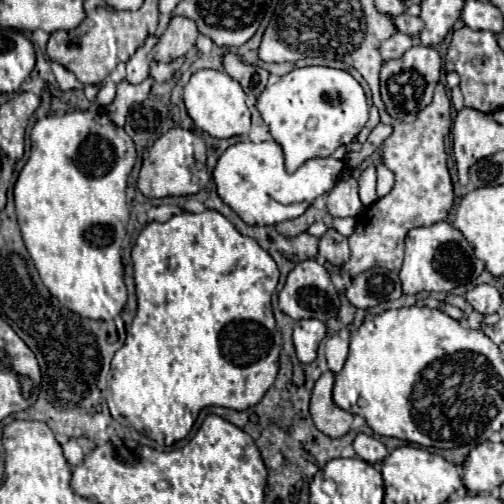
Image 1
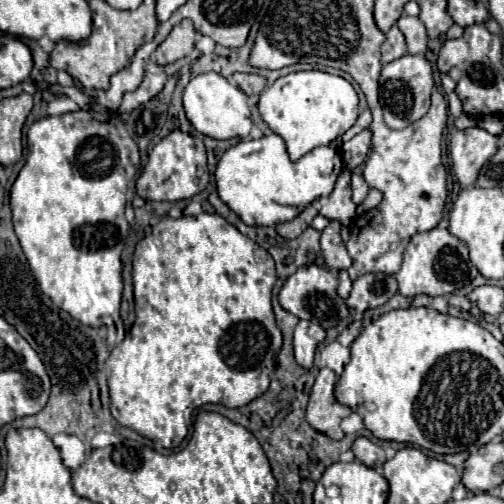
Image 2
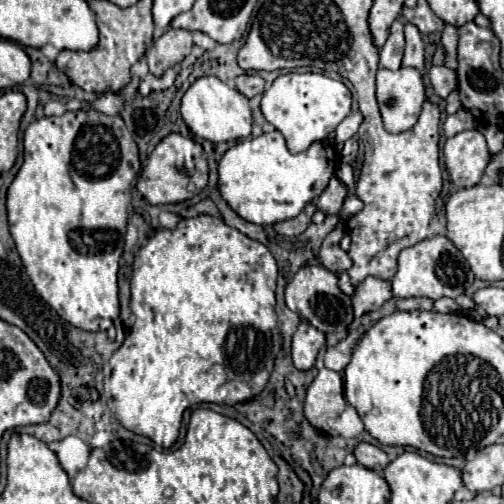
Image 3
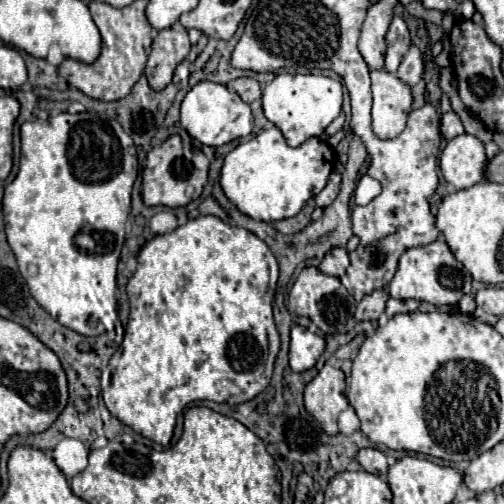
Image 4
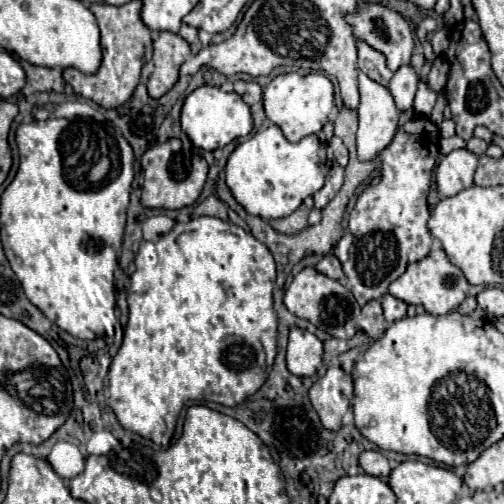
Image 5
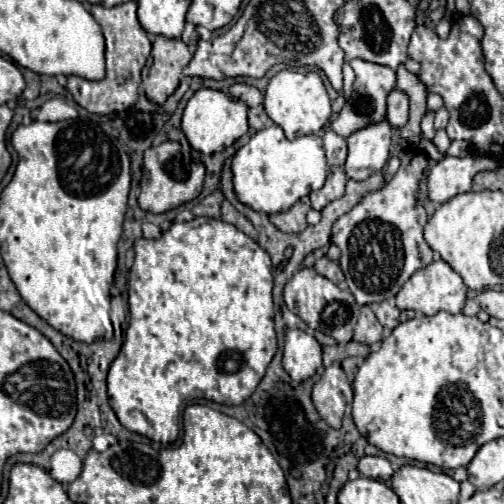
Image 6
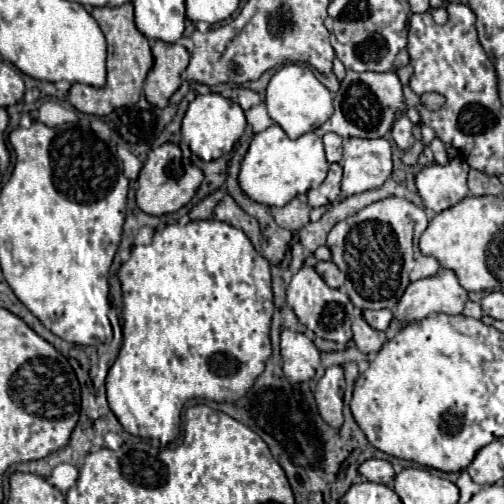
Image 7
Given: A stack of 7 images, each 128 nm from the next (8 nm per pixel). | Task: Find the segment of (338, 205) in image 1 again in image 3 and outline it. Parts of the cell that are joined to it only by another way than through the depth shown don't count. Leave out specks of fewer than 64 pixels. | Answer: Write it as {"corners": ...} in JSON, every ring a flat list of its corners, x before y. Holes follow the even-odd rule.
{"corners":[[332,176,328,188,318,196,316,206,318,206,318,210,322,210,324,214,340,214,346,194,348,194,348,188,346,188,336,176]]}

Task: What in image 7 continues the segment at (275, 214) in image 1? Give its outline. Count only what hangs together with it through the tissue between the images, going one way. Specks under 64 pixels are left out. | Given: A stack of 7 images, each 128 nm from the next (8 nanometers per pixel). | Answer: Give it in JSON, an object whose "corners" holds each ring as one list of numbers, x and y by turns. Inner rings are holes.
{"corners":[[272,124,264,132,258,132,240,166,238,182,242,190,254,202,266,206,284,206,294,196,306,194,314,182,316,186,320,186,330,166,326,162,322,144,322,138,316,136,314,132,308,132,298,140,290,140,278,124]]}

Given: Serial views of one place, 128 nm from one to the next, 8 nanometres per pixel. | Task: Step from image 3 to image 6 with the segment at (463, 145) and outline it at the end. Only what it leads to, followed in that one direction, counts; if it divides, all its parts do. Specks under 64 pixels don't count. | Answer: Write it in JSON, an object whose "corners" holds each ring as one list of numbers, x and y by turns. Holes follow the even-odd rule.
{"corners":[[480,154,464,158,446,156,440,162,436,162,436,166,432,166,428,172,428,196,434,204,444,204,456,194,468,192,472,186,472,176,496,168,496,160]]}

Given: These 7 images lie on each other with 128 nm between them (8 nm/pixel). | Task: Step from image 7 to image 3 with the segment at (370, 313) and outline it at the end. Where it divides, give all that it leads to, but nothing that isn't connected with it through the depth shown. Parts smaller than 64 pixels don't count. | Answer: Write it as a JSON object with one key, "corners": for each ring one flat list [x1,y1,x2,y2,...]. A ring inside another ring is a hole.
{"corners":[[398,298,396,310,432,310,430,298]]}

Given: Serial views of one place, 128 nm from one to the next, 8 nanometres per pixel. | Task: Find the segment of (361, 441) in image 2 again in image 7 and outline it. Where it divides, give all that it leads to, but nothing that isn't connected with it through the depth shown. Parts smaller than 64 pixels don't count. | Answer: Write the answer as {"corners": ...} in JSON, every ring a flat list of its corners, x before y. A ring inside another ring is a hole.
{"corners":[[376,458,366,460,366,462,358,468,358,472,360,472,366,480,376,482,376,484,392,486,392,480,394,480,394,468,392,468,392,464,386,462,386,460,376,460]]}

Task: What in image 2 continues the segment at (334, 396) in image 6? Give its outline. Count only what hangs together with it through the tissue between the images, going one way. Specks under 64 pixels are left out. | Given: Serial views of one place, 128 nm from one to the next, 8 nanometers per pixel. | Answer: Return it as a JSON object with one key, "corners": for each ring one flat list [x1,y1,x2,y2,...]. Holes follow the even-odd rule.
{"corners":[[322,368,310,392,306,420,314,430,334,440,340,440,344,436,344,432,340,430,340,422,352,410,334,398,334,386,336,386,336,374,330,368]]}

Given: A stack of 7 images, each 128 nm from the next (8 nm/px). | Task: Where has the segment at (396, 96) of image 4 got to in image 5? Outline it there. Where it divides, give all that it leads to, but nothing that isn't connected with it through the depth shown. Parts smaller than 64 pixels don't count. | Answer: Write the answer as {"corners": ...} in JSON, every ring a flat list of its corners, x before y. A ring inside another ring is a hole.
{"corners":[[358,72,358,88,360,88,360,104,358,104,358,132,356,132,356,154,358,160,370,162,376,160,378,154,392,142,398,128,398,108,392,100,388,88,370,80,366,74]]}

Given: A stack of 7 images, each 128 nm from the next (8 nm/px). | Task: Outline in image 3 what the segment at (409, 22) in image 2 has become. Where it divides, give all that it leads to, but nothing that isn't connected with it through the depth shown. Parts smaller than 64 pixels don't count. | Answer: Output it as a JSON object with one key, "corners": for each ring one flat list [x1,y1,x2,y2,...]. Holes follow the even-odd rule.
{"corners":[[404,24,404,32,406,32,406,50,404,50,404,58,402,58,402,66,410,66,410,68,424,68,424,42,420,38,420,32,416,26,412,24]]}

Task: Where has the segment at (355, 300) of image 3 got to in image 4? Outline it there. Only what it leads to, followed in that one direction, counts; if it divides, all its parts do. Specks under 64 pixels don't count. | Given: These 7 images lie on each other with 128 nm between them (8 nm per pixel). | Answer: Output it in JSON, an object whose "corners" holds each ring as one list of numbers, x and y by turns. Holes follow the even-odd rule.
{"corners":[[376,290,372,294,368,294,360,304,358,304,358,312,356,318,358,320,378,320,384,312,388,294,384,290]]}

